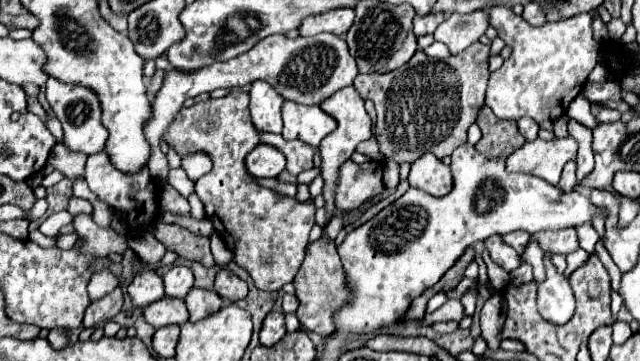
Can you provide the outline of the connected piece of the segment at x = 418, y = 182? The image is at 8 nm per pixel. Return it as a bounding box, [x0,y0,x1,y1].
[408,154,452,196]

